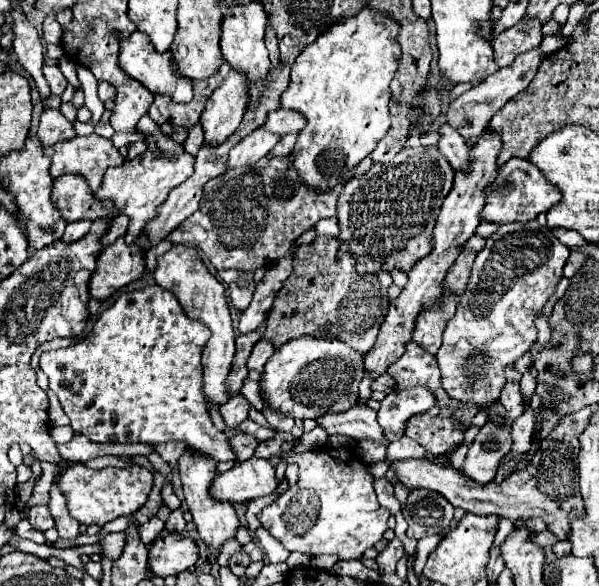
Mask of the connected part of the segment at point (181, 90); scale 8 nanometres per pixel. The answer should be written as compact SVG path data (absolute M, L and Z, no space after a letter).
M134 31L128 39L120 41L120 67L134 77L136 81L140 81L146 89L150 89L152 93L160 93L160 95L168 95L172 97L174 103L186 103L194 97L194 89L192 83L188 79L180 79L174 69L172 69L172 53L158 53L150 39L146 37L146 33Z

